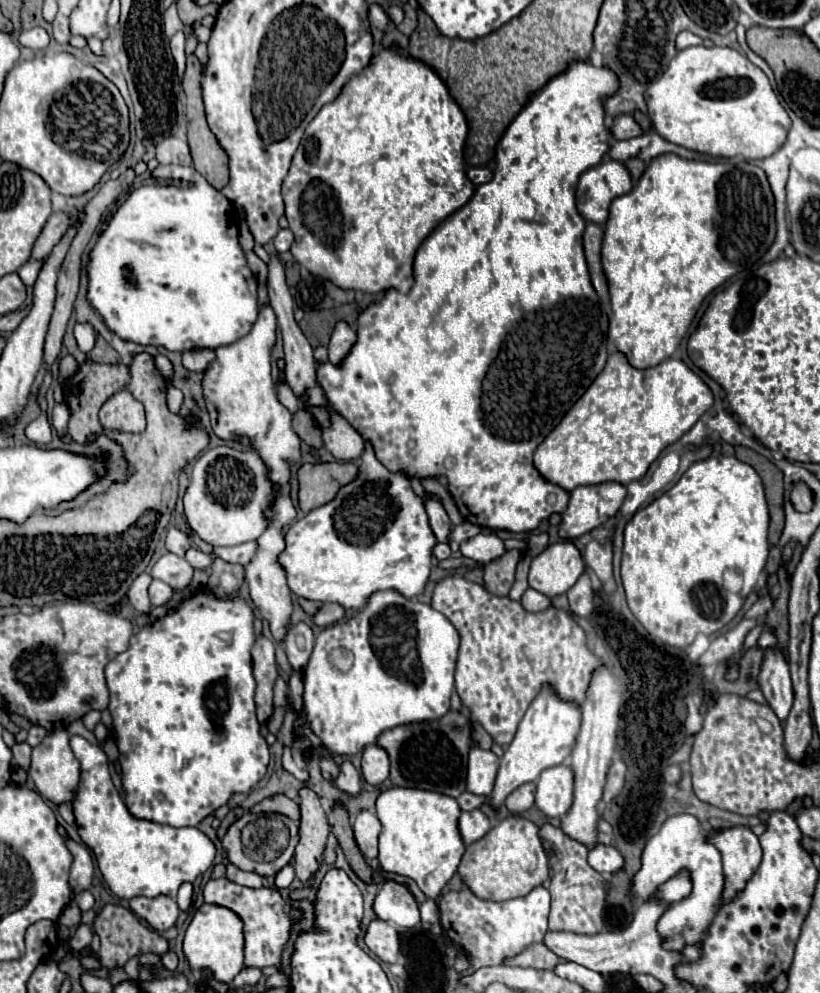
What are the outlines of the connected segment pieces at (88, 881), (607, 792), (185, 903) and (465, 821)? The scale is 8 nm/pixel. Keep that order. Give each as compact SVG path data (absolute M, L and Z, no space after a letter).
M72 841L72 843L66 843L66 847L74 857L74 863L72 863L72 869L70 869L70 887L78 895L92 885L94 863L92 863L92 857L90 857L90 851L88 851L86 845Z
M614 761L610 771L608 771L608 783L604 789L604 801L612 801L614 797L618 797L618 793L624 787L624 779L626 779L626 765L624 761Z
M182 883L180 891L178 891L176 903L178 903L178 907L180 907L182 911L186 911L186 909L190 907L190 903L192 903L192 883Z
M474 809L474 811L460 815L458 829L460 829L464 843L470 845L470 843L480 841L490 831L490 819L480 809Z

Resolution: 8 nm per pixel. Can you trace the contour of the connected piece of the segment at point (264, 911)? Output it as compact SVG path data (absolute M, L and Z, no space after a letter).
M226 877L222 879L210 879L204 887L204 903L208 905L220 905L230 911L234 911L242 923L244 923L244 967L258 967L264 969L268 965L282 969L282 951L290 939L290 933L294 929L296 921L302 921L304 913L290 905L278 889L250 889L236 885L228 881Z

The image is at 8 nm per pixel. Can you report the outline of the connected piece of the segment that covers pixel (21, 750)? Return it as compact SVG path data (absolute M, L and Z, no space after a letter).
M16 743L12 747L12 753L14 753L14 761L16 765L20 765L26 773L30 769L30 753L32 753L32 747L28 743Z

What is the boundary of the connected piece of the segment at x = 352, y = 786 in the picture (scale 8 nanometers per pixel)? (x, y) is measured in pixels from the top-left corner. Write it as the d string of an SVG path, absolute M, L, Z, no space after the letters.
M348 761L342 765L342 771L340 771L340 775L336 777L334 783L340 791L348 793L350 797L356 797L356 795L362 793L362 779L360 779L358 771L354 769L354 765L348 763Z

